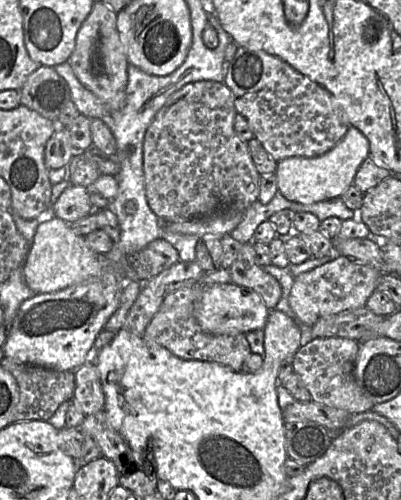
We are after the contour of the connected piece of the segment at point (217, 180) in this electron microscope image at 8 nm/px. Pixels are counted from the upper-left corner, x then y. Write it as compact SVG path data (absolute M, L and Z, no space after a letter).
M191 82L175 91L148 126L143 145L144 187L151 210L161 221L182 222L226 209L246 210L258 200L258 173L247 143L234 130L234 96L223 82Z

